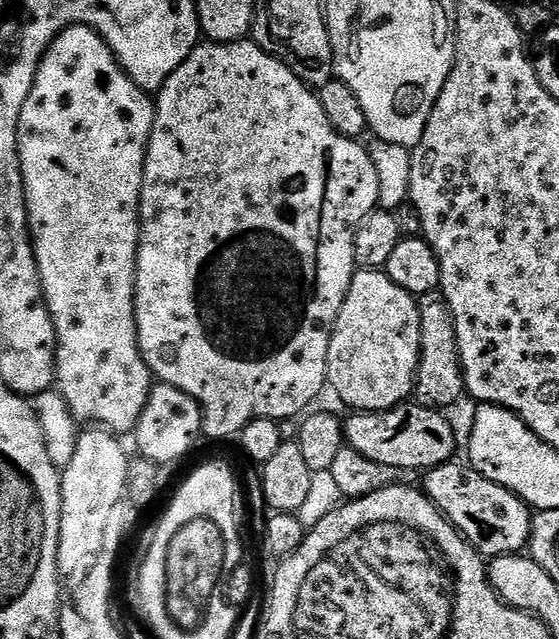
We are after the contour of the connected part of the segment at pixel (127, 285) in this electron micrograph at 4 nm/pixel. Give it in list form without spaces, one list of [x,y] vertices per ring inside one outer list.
[[[78,26],[60,32],[53,40],[53,45],[45,51],[45,57],[37,67],[31,94],[27,94],[27,102],[23,102],[23,110],[19,114],[17,149],[21,178],[25,187],[25,209],[29,215],[29,234],[33,242],[33,254],[37,259],[37,273],[41,279],[41,294],[45,297],[45,305],[50,316],[53,317],[53,326],[57,335],[55,388],[61,393],[74,420],[85,426],[100,426],[114,434],[132,433],[136,429],[139,418],[143,414],[143,406],[147,406],[149,390],[155,383],[154,377],[145,365],[137,341],[137,319],[133,305],[137,281],[137,243],[141,237],[141,187],[145,169],[145,149],[149,146],[154,111],[155,104],[150,93],[143,91],[125,73],[125,69],[117,63],[117,57],[105,45],[105,39],[93,28]]]

